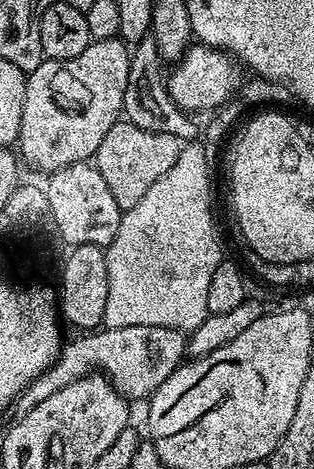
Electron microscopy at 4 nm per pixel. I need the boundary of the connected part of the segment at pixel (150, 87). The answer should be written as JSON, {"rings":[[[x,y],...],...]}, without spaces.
{"rings":[[[148,34],[136,43],[131,50],[129,77],[125,86],[125,98],[123,99],[124,117],[141,128],[141,130],[150,130],[153,133],[173,134],[181,142],[196,141],[201,134],[200,125],[196,125],[194,120],[183,109],[176,106],[171,96],[168,94],[165,70],[163,72],[163,61],[157,54],[157,44]]]}

